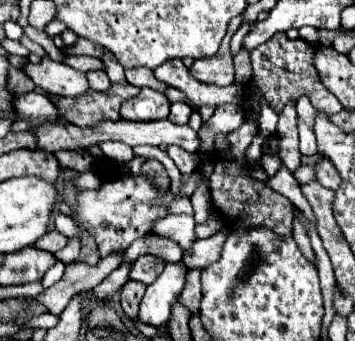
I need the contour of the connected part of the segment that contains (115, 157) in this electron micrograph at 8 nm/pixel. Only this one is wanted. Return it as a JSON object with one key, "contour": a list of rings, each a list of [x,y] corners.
{"contour":[[[101,142],[99,148],[103,150],[103,156],[107,160],[111,160],[113,164],[125,164],[125,162],[129,162],[133,158],[131,146],[123,144],[123,142],[115,142],[115,144],[113,142]]]}

